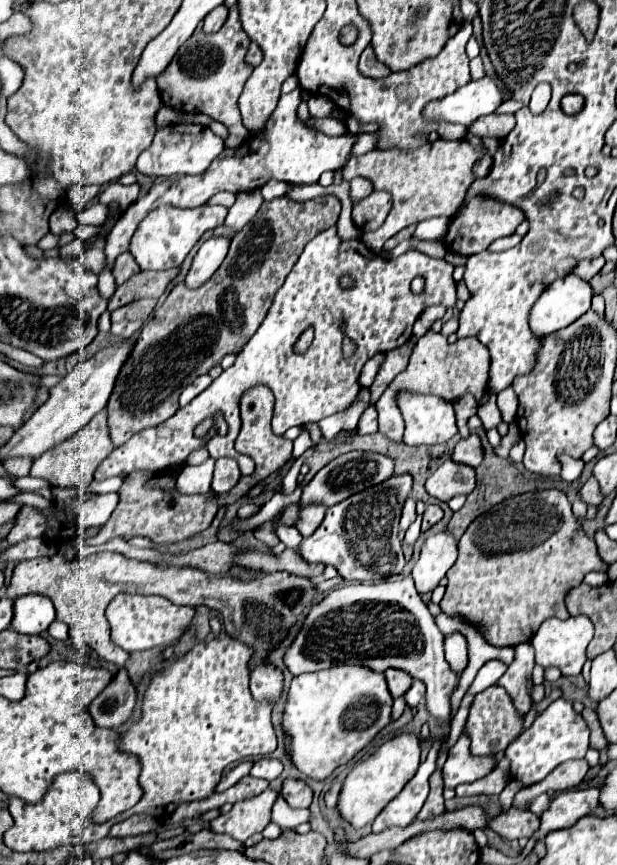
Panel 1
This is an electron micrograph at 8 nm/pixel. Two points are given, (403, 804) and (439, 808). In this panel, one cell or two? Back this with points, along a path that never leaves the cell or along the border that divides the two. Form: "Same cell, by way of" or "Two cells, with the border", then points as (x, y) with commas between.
Two cells, with the border (416, 819), (418, 813), (422, 810), (422, 807), (426, 802), (429, 793), (429, 778), (432, 776), (432, 773), (435, 771), (435, 769)

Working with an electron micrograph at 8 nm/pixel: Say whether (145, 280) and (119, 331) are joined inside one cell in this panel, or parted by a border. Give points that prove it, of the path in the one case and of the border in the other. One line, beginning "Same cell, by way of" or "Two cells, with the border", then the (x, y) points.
Two cells, with the border (111, 312), (115, 311), (116, 309), (119, 309), (120, 307), (126, 306), (128, 303), (133, 303), (138, 299), (154, 298), (157, 300)

